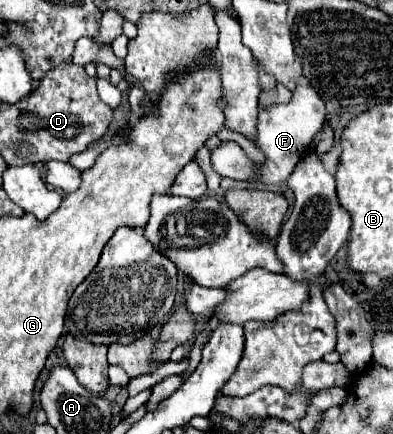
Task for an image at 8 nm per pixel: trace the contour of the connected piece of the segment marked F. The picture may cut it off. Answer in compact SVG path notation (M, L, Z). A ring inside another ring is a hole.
M297 84L297 88L293 90L293 98L289 102L271 104L267 108L259 106L257 130L255 130L255 138L251 142L265 154L265 162L255 162L253 158L249 158L249 154L237 142L223 140L211 152L211 164L223 178L247 180L247 182L253 182L259 186L283 184L293 174L295 164L313 150L315 134L321 132L325 122L327 122L325 102L319 98L319 94L311 86Z

